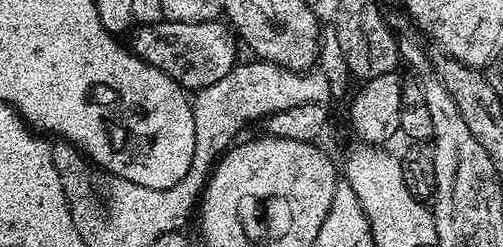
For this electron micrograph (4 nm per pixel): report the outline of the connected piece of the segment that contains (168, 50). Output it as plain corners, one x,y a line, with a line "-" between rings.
163,20
158,25
143,25
136,30
131,48
142,61
159,67
186,91
196,91
219,83
237,64
238,38
224,20
207,23
175,23

